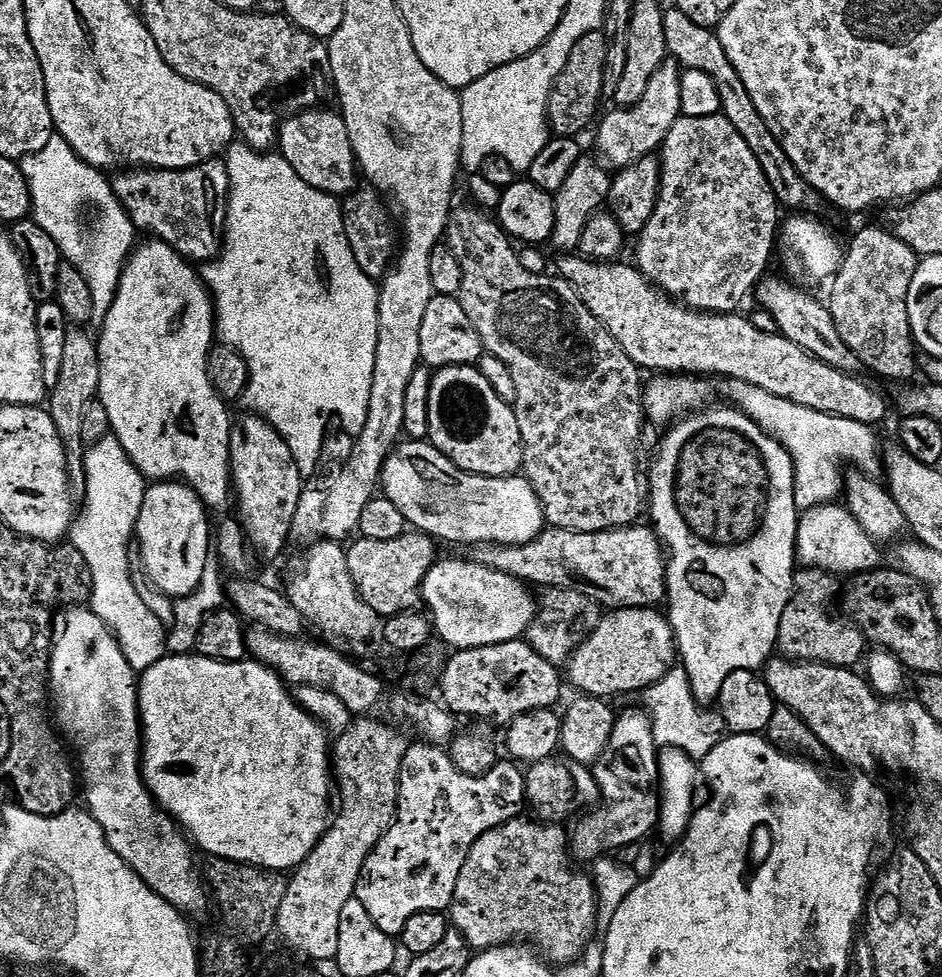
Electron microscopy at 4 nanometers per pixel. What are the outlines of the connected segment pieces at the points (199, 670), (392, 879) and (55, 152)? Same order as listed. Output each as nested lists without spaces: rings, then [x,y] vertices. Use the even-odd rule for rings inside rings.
[[[165,655],[163,660],[150,666],[138,680],[138,703],[140,706],[140,723],[142,725],[142,771],[144,783],[148,785],[157,805],[167,812],[177,825],[192,827],[191,839],[195,847],[209,852],[209,857],[217,860],[233,860],[239,864],[253,864],[270,872],[295,870],[314,850],[314,846],[324,836],[330,823],[328,799],[334,796],[334,772],[330,767],[330,737],[324,725],[314,719],[305,708],[294,699],[289,685],[281,680],[265,664],[245,658],[238,662],[218,662],[207,660],[205,656]]]
[[[427,742],[419,743],[409,743],[402,758],[400,802],[396,819],[384,831],[384,836],[366,858],[356,883],[354,897],[358,902],[362,902],[366,914],[370,914],[370,918],[374,920],[374,926],[378,926],[378,930],[393,938],[399,937],[400,928],[406,918],[410,918],[410,914],[444,912],[449,907],[457,874],[464,864],[470,846],[474,846],[474,842],[482,834],[513,819],[517,815],[516,807],[524,800],[524,776],[515,763],[497,762],[486,775],[471,776],[462,774],[462,770],[454,766],[443,747]]]
[[[58,134],[52,135],[50,142],[46,142],[42,150],[38,150],[32,156],[24,157],[19,161],[19,165],[22,174],[28,180],[32,199],[31,219],[35,220],[38,226],[42,226],[42,230],[46,230],[50,238],[54,238],[54,242],[60,248],[61,257],[67,263],[73,264],[86,278],[86,283],[90,286],[90,294],[94,294],[93,321],[104,321],[116,297],[120,285],[120,273],[124,271],[128,257],[134,251],[134,245],[137,243],[136,236],[138,236],[137,229],[132,227],[132,219],[128,217],[126,210],[112,193],[111,179],[101,169],[91,168],[85,160],[78,158],[78,154],[74,154],[71,146]],[[87,208],[92,211],[92,221],[84,225],[80,221],[80,212],[86,211]]]

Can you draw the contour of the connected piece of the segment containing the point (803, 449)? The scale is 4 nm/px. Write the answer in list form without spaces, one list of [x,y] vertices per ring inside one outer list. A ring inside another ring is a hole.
[[[727,378],[721,379],[719,381],[720,388],[724,395],[728,396],[727,403],[731,407],[740,409],[741,412],[745,412],[748,417],[750,417],[753,422],[758,425],[764,432],[769,432],[781,446],[790,454],[790,458],[794,462],[794,470],[796,471],[796,489],[794,490],[794,498],[796,499],[797,509],[807,510],[809,508],[817,508],[819,504],[831,504],[833,502],[839,501],[841,499],[843,490],[844,490],[844,477],[846,475],[845,469],[840,469],[843,464],[852,464],[848,466],[855,466],[860,470],[869,470],[868,468],[877,468],[879,469],[882,464],[882,448],[881,445],[876,445],[876,436],[871,427],[862,422],[850,422],[850,418],[838,418],[837,416],[831,416],[830,414],[822,414],[818,410],[810,410],[806,406],[798,406],[798,402],[790,402],[786,398],[778,398],[774,394],[766,394],[766,390],[758,390],[757,388],[747,387],[740,380],[729,380]]]

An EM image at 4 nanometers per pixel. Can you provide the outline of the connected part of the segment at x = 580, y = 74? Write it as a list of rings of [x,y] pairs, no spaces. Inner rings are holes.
[[[603,31],[582,34],[582,38],[574,45],[570,62],[566,62],[566,70],[558,74],[548,99],[548,127],[556,136],[576,138],[581,135],[579,132],[593,127],[597,119],[596,111],[604,100],[603,75],[606,65],[606,48]],[[592,119],[594,119],[593,124]]]

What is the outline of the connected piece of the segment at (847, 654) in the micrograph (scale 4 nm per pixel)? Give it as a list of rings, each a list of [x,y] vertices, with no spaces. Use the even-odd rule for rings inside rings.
[[[805,567],[803,570],[797,571],[796,586],[792,590],[792,597],[788,602],[786,602],[786,608],[782,610],[782,622],[778,622],[778,638],[776,639],[776,647],[781,657],[790,660],[813,660],[816,664],[829,664],[830,666],[850,669],[855,669],[857,667],[856,663],[858,663],[860,659],[860,663],[865,659],[866,651],[864,652],[864,647],[866,647],[866,641],[860,627],[851,619],[843,618],[844,620],[839,620],[839,618],[832,613],[832,595],[836,592],[836,580],[837,577],[833,575],[833,573],[823,572],[820,568]]]

